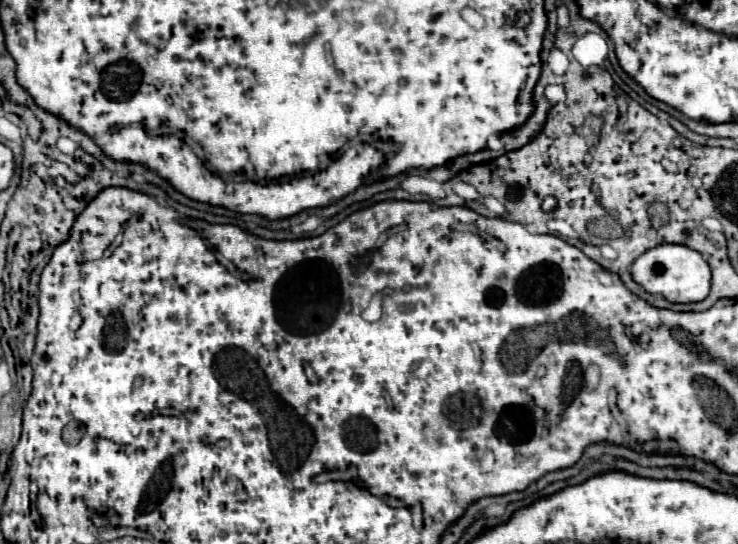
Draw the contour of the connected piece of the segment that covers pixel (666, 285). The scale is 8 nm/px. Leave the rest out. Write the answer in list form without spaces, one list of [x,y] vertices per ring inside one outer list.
[[[660,244],[632,264],[632,278],[650,294],[664,294],[670,302],[700,302],[710,292],[712,272],[700,252],[682,244]]]

